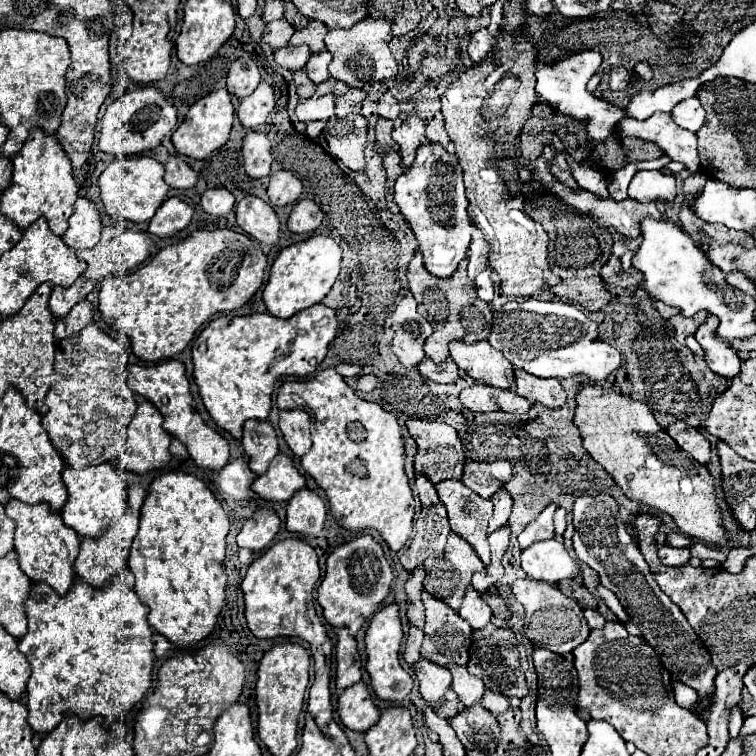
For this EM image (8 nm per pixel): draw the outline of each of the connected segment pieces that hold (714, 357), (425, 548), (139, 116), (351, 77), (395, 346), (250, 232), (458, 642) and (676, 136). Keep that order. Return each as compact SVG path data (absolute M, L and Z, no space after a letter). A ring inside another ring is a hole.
M710 315L704 325L698 327L696 331L696 341L700 343L702 351L704 351L704 361L706 365L716 373L722 375L726 379L732 379L738 375L740 371L740 359L736 355L736 351L724 343L724 341L716 341L716 329L720 325L720 319L716 315Z
M442 503L422 507L414 527L414 537L400 555L400 563L406 571L412 571L414 567L422 565L426 557L438 555L446 547L446 537L450 533L446 507Z
M138 87L134 91L124 93L118 101L114 101L104 117L102 117L102 131L98 139L100 151L114 155L114 157L130 157L150 151L162 143L162 139L176 129L176 109L162 97L162 93L154 87Z
M366 17L358 21L352 29L334 29L326 35L326 49L332 53L332 61L328 65L330 77L344 81L348 87L358 87L368 93L374 81L384 81L396 77L396 61L388 49L386 37L390 33L390 23L382 19Z
M406 293L394 313L392 313L392 353L400 359L404 367L416 367L426 359L424 341L432 333L430 323L416 311L416 301L410 293Z
M248 195L236 207L238 227L252 239L260 243L274 245L278 243L278 217L270 203Z
M422 591L422 603L426 607L426 625L424 625L424 641L420 645L422 647L420 655L424 659L430 659L436 665L442 665L442 667L448 665L448 663L466 665L472 627L454 609L450 609L444 601L436 599L428 591Z
M654 113L646 121L634 121L624 117L620 119L618 129L622 129L622 133L632 137L656 141L656 145L660 145L666 155L670 155L674 161L684 163L688 171L692 173L700 169L700 159L696 151L696 135L676 125L670 113Z

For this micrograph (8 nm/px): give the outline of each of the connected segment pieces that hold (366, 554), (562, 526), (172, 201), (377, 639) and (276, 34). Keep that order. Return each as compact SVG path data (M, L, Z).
M360 535L340 545L328 557L326 577L322 579L316 593L326 623L336 629L346 627L350 635L356 635L360 627L380 609L382 601L390 593L392 579L392 567L384 559L384 551L370 535Z
M562 507L556 509L554 527L556 527L556 539L562 539L562 533L566 531L566 509L562 509Z
M170 197L152 217L148 231L156 237L174 237L178 231L188 227L192 215L194 215L194 205L190 199Z
M390 603L390 605L382 607L372 617L370 627L366 631L366 637L364 637L366 655L368 655L366 671L370 675L372 691L382 701L402 701L414 687L412 677L402 669L402 665L398 661L398 649L400 649L402 637L404 637L404 633L402 633L402 623L400 623L400 617L398 617L398 605L396 603Z
M286 19L270 21L266 23L266 29L262 33L262 41L268 43L270 47L284 47L294 33L294 27Z

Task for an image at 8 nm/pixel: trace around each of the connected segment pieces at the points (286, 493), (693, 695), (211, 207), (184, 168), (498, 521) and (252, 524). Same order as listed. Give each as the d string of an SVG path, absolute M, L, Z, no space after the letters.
M278 453L270 463L268 471L260 475L252 485L254 493L270 503L290 501L294 493L302 487L304 487L304 477L296 471L292 459L286 457L284 453Z
M674 681L672 687L674 687L674 693L676 693L676 701L678 701L682 707L686 707L686 709L692 711L692 709L696 707L698 693L696 693L692 687L688 687L688 685L680 683L680 681Z
M224 187L208 189L202 193L200 205L202 205L204 213L208 213L212 217L226 217L234 207L234 195Z
M174 155L168 159L166 163L166 175L164 175L164 181L168 183L168 187L172 189L192 189L196 185L196 179L198 175L182 161L182 157Z
M500 489L498 493L492 495L492 503L494 503L494 515L492 515L492 519L490 519L488 533L496 531L498 527L502 527L502 525L508 523L510 509L512 509L512 497L508 495L506 489Z
M260 509L246 521L242 531L236 535L236 543L238 547L250 549L254 553L264 551L278 533L278 529L280 529L278 515L274 511Z

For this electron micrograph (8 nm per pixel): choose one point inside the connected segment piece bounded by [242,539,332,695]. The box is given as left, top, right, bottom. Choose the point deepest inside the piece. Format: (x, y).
(278, 587)

